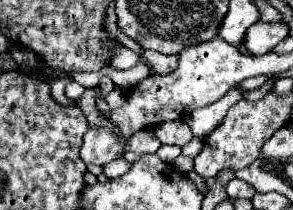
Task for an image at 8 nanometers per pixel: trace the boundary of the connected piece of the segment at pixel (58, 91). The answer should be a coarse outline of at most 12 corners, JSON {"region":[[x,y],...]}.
{"region":[[70,77],[52,79],[51,96],[62,105],[75,105],[65,96],[65,87],[73,79]]}

